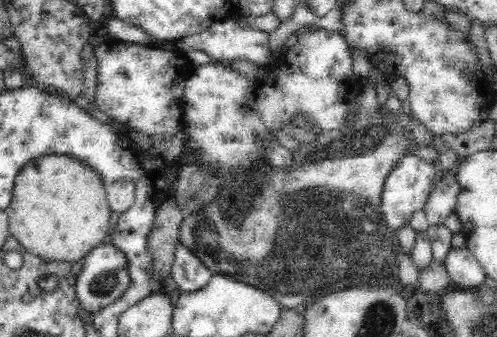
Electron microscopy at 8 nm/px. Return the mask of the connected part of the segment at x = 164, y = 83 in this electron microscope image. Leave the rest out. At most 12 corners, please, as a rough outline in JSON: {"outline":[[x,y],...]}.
{"outline":[[90,42],[95,105],[145,135],[182,129],[195,68],[175,44]]}

